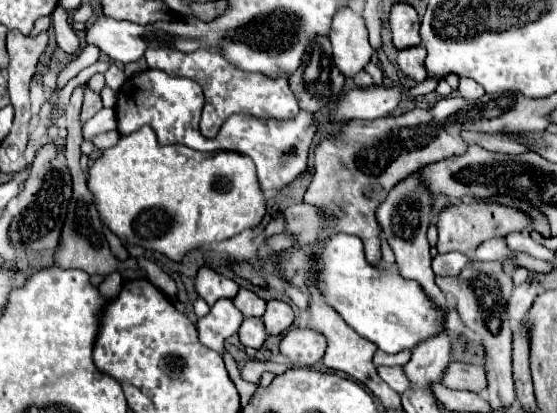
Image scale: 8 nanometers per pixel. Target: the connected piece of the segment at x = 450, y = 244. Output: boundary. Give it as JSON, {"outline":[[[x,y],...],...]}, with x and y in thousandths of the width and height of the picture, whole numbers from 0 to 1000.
{"outline":[[[828,487],[824,496],[806,496],[792,506],[785,525],[785,559],[788,559],[785,603],[788,613],[806,613],[806,608],[842,613],[842,608],[853,608],[871,579],[907,574],[910,564],[921,564],[921,559],[943,559],[946,550],[953,550],[953,540],[957,530],[928,501],[871,492],[871,487],[846,487],[846,492]]]}

